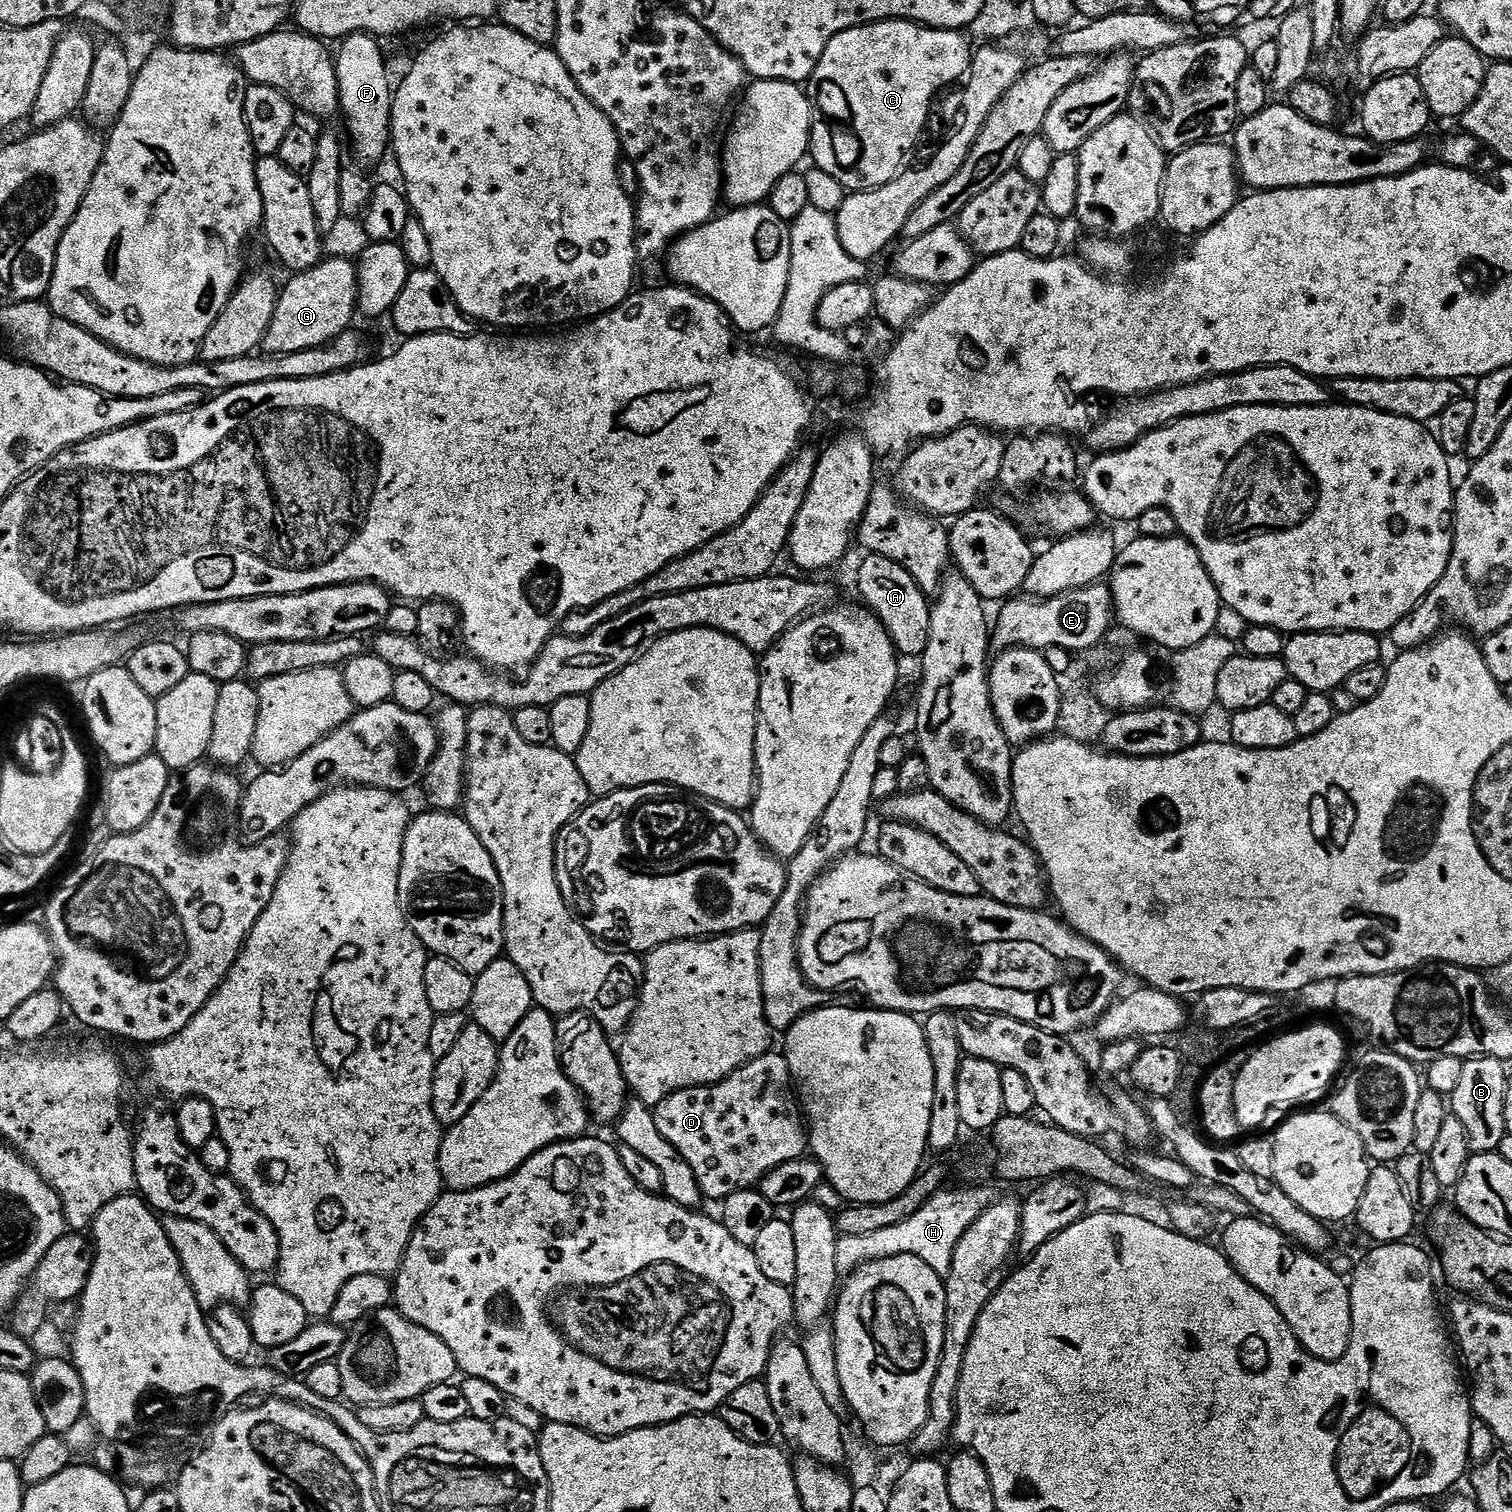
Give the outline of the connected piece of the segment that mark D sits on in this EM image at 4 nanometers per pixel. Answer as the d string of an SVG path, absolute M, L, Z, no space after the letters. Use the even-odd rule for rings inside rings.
M770 1050L764 1056L754 1058L749 1064L734 1070L734 1074L730 1074L725 1080L720 1080L716 1084L704 1084L700 1088L687 1088L686 1090L678 1090L674 1094L670 1094L662 1103L655 1105L654 1122L658 1122L658 1130L662 1130L662 1138L666 1138L666 1142L670 1142L670 1146L674 1146L674 1150L678 1150L678 1154L682 1154L682 1158L686 1158L686 1162L690 1162L690 1170L694 1170L694 1178L698 1178L698 1186L701 1193L707 1199L709 1196L710 1199L716 1200L716 1202L722 1202L730 1194L740 1192L744 1188L756 1188L759 1185L760 1179L766 1173L773 1172L775 1168L782 1166L786 1162L794 1162L801 1159L810 1148L806 1117L798 1099L797 1089L794 1087L788 1059L776 1050Z

